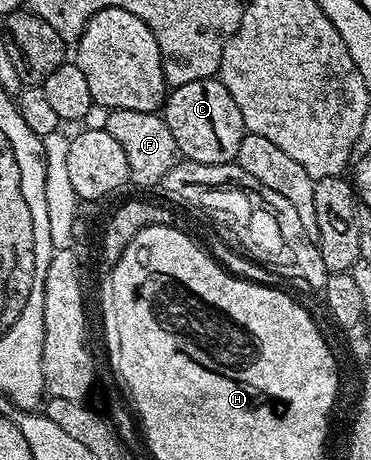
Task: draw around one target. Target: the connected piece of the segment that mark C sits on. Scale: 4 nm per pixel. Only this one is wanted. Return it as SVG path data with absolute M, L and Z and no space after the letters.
M195 78L192 82L173 89L166 97L164 119L168 130L172 130L172 138L176 138L179 153L185 159L195 160L201 164L228 164L237 161L240 142L246 132L246 127L236 102L232 102L232 94L228 94L221 79Z

